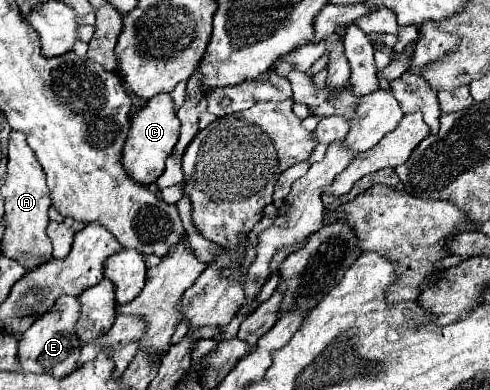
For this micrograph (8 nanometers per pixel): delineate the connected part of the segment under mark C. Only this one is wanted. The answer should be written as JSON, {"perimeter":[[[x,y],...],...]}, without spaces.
{"perimeter":[[[160,93],[152,97],[146,103],[146,107],[132,117],[130,133],[122,155],[122,167],[130,171],[130,179],[138,179],[138,183],[146,183],[146,185],[156,183],[156,179],[164,173],[164,163],[178,141],[178,129],[180,129],[180,121],[174,113],[174,103],[168,93]]]}

